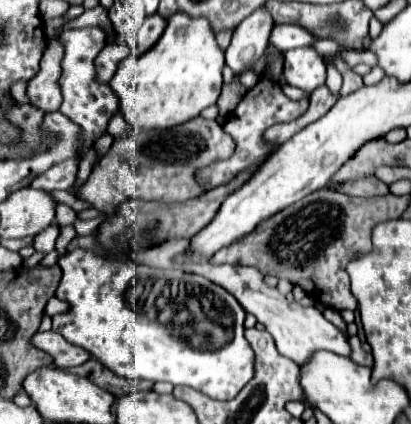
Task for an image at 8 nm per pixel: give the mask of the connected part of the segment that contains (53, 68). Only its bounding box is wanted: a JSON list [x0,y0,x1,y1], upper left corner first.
[26,41,62,113]

